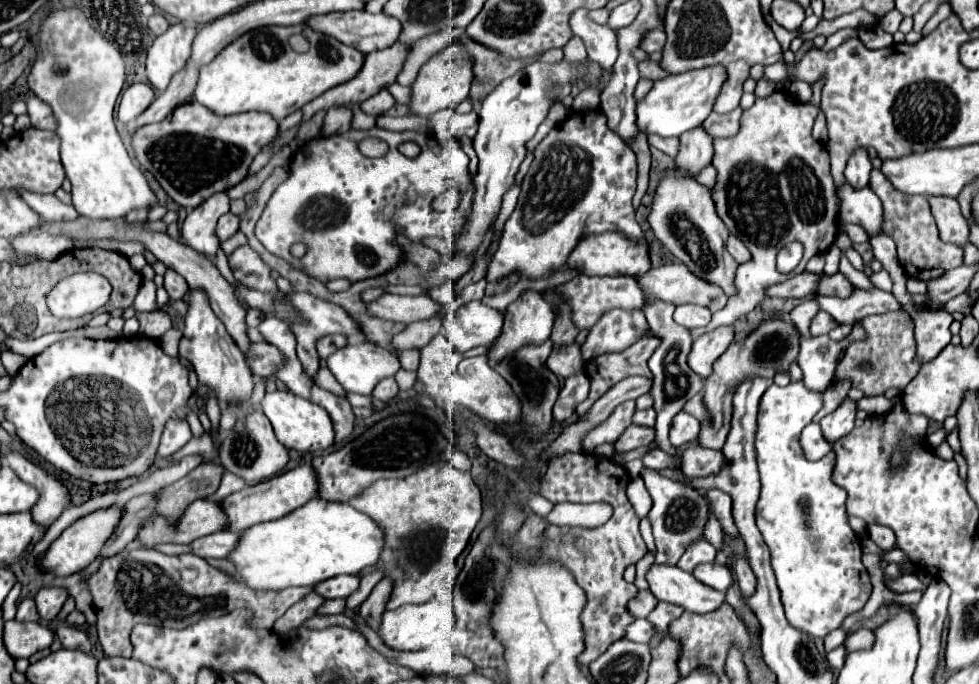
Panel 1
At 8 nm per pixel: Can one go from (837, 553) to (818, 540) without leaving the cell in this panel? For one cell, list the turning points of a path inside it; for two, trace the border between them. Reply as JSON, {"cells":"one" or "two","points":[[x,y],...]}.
{"cells":"one","points":[[834,555]]}

